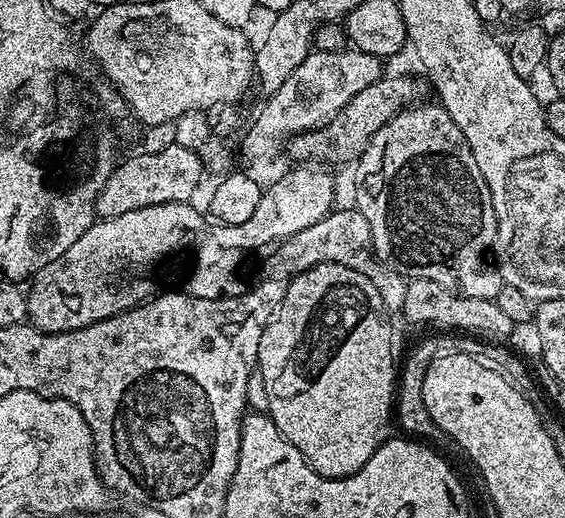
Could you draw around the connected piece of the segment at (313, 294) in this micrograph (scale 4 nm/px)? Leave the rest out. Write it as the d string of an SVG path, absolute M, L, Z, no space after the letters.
M325 262L324 264L316 264L312 268L308 268L302 274L296 275L288 284L288 292L284 296L284 300L275 310L273 318L270 319L269 324L262 330L260 336L260 348L258 349L258 365L256 367L257 373L264 380L264 388L268 392L268 413L272 421L276 424L278 431L283 434L288 441L292 443L300 452L300 456L304 456L304 460L310 467L314 469L320 476L325 478L347 478L356 472L360 472L364 468L364 464L368 464L368 460L372 460L372 456L379 448L386 443L387 438L391 437L392 430L390 430L390 422L392 426L392 415L396 410L396 362L394 366L394 346L390 343L390 318L391 315L386 309L384 300L380 300L380 292L376 292L376 284L372 284L372 280L368 276L364 276L360 272L356 272L352 268L348 268L339 262Z

